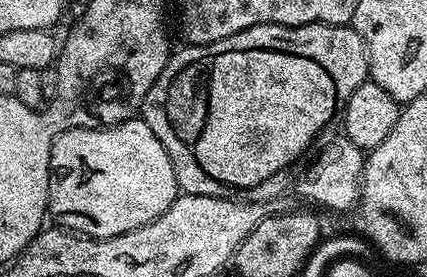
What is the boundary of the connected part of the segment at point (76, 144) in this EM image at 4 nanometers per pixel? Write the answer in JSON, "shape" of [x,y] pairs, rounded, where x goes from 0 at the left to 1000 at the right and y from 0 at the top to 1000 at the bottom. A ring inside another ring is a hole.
{"shape":[[[328,426],[260,448],[253,462],[162,462],[126,502],[119,542],[112,776],[141,819],[227,866],[297,845],[349,809],[405,740],[419,704],[405,578],[372,498]]]}

